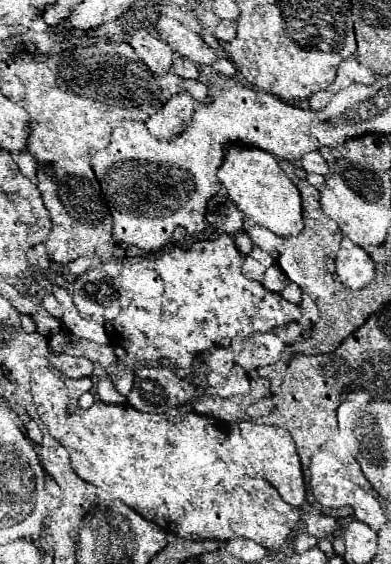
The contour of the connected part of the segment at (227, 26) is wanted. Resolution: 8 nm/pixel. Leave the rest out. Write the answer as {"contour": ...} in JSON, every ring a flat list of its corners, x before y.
{"contour":[[220,20,220,24,216,28,212,28,212,34,220,40,220,42,230,42,236,36,236,22,234,20]]}

